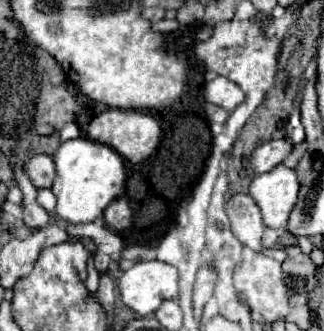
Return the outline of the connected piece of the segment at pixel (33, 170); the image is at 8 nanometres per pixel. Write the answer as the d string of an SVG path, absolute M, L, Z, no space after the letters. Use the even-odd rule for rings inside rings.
M37 154L29 160L27 168L25 168L27 176L31 178L35 188L51 188L53 178L55 178L55 166L53 166L53 158L47 154Z

